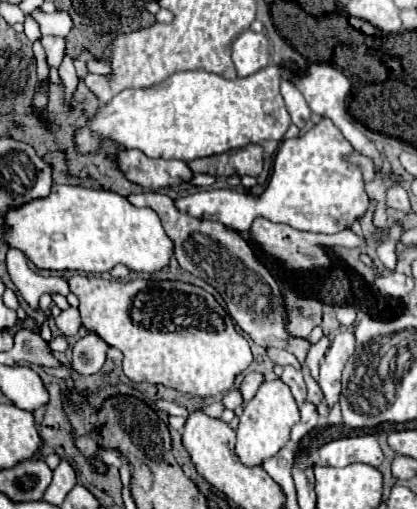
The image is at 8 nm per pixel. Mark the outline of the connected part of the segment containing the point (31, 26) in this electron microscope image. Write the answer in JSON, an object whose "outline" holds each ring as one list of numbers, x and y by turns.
{"outline":[[27,16,27,20,25,20,25,36,31,40,31,42,35,42,35,40,41,40,41,32,39,32,39,24,31,18,31,16]]}

